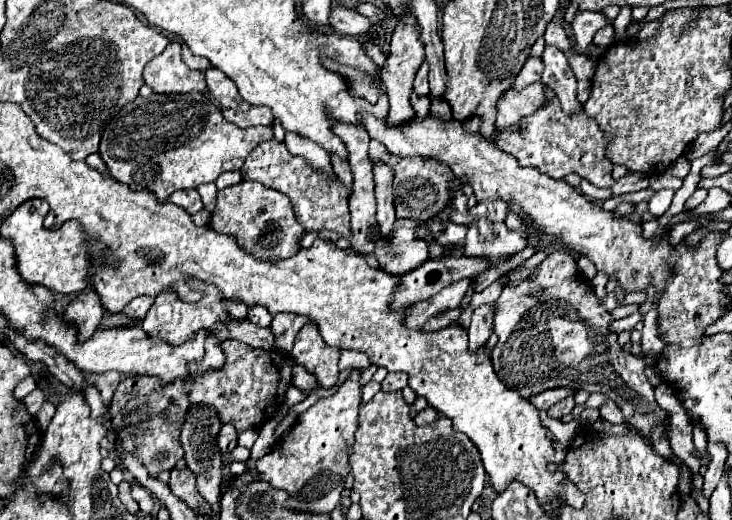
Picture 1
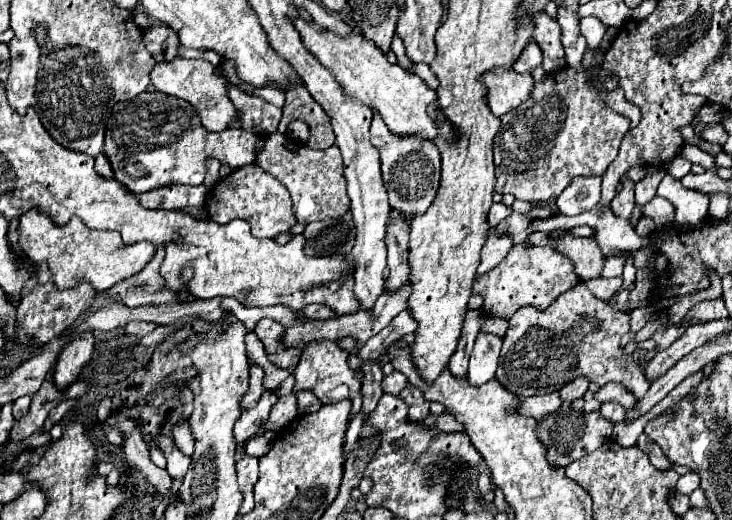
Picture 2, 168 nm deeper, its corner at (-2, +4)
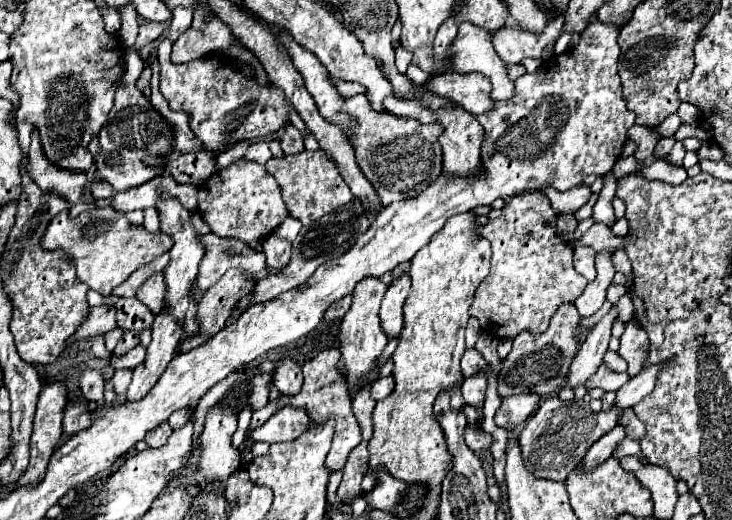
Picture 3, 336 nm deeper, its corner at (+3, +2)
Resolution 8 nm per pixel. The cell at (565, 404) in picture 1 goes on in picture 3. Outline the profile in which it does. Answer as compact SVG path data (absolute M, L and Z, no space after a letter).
M612 304L610 312L586 334L572 366L570 366L570 374L568 374L568 386L576 388L578 384L586 382L600 366L604 354L608 352L608 342L612 338L612 324L618 318L618 310L616 304Z

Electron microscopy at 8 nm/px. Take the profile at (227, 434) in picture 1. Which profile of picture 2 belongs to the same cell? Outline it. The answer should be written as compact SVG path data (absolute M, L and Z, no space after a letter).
M265 392L263 400L259 400L259 404L255 408L243 412L243 416L233 426L233 434L235 434L235 440L239 444L245 442L247 438L251 438L259 430L259 426L267 420L269 410L271 410L277 400L278 397L274 392Z

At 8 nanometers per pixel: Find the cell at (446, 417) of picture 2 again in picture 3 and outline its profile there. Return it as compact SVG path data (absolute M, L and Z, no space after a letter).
M470 426L466 428L464 440L466 440L466 444L470 446L470 450L474 450L474 452L490 450L490 446L492 446L492 434L488 434L488 432L484 432L484 430L470 428Z

